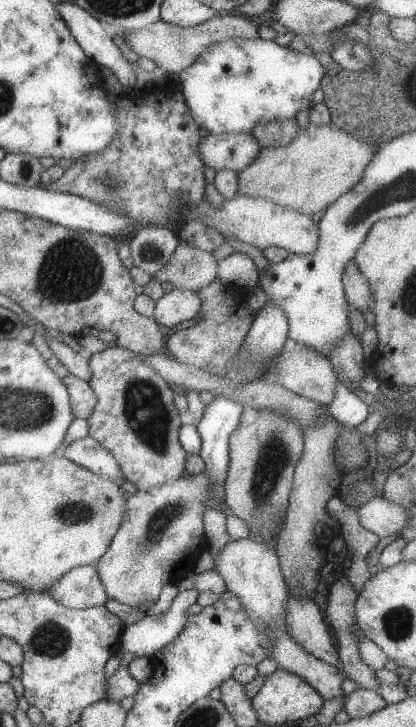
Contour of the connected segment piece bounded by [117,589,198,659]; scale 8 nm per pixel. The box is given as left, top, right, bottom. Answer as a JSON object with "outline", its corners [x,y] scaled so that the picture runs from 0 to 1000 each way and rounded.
{"outline":[[[430,812],[409,835],[377,851],[349,845],[334,856],[300,857],[284,878],[284,898],[308,905],[332,902],[365,906],[375,894],[404,887],[440,864],[450,847],[445,838],[469,829],[474,821],[471,812]]]}

